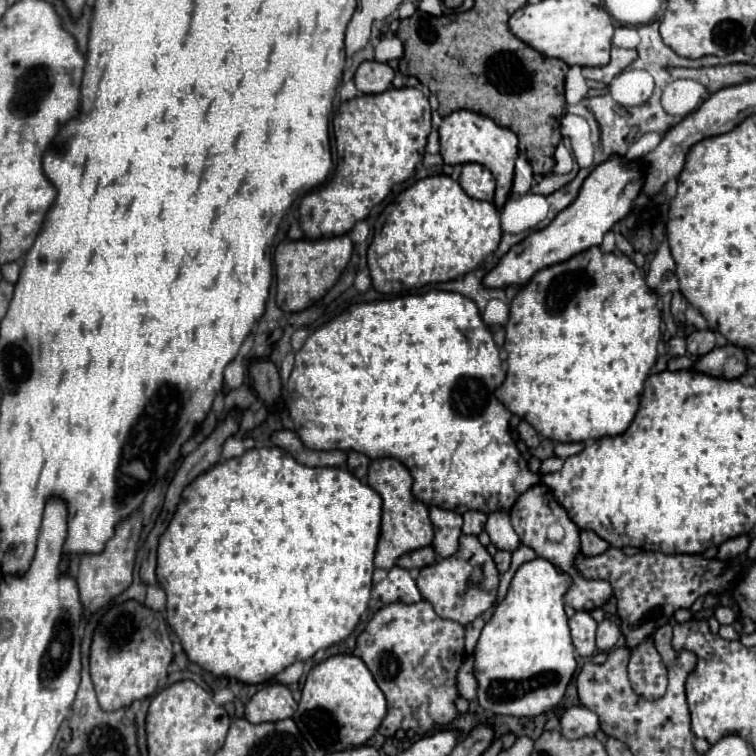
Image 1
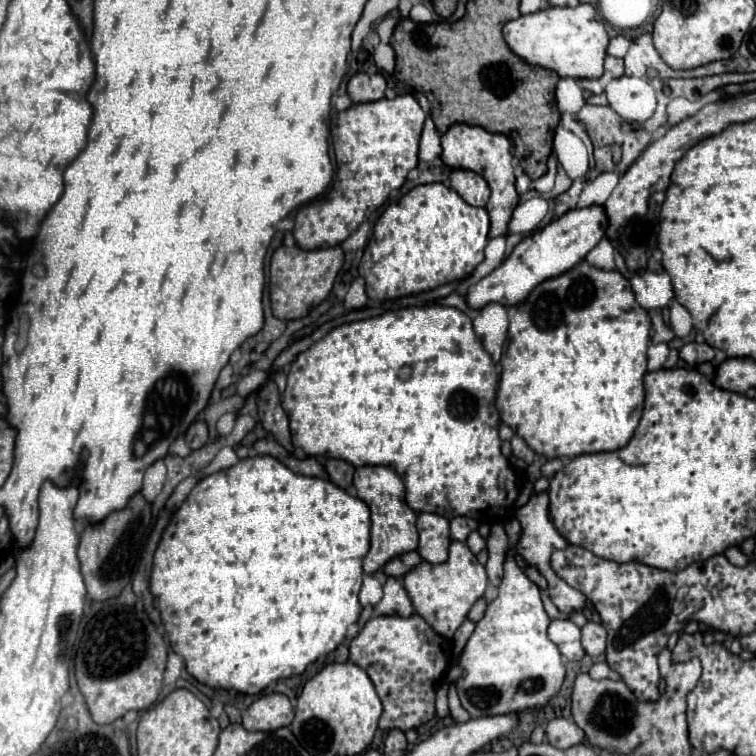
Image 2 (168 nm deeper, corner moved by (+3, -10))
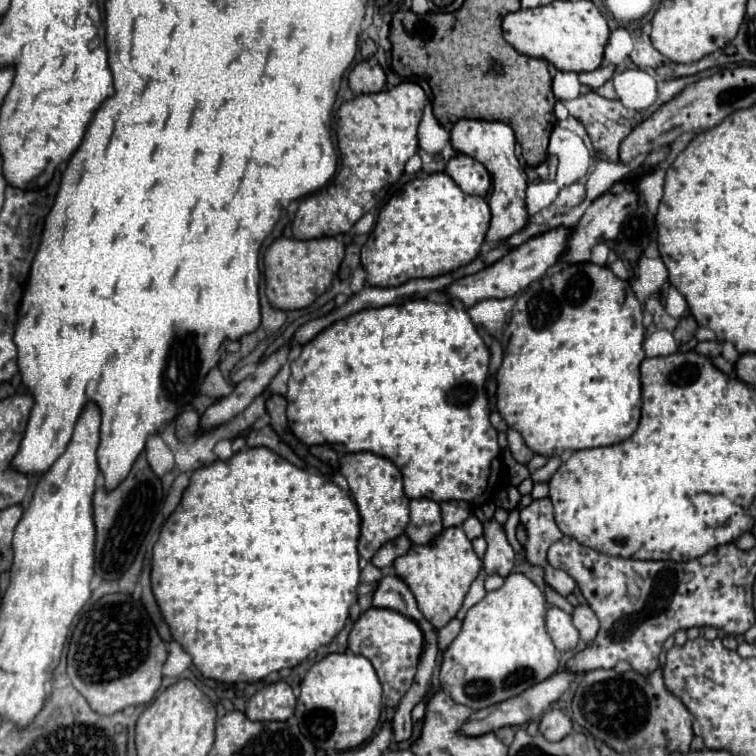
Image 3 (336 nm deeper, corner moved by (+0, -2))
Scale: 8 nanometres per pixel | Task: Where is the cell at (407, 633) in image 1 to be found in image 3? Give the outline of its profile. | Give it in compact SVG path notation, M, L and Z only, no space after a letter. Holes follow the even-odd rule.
M369 608L353 626L349 634L349 650L365 656L375 670L379 670L379 682L383 686L383 706L397 708L401 698L413 684L419 658L425 650L425 634L415 620L387 608Z

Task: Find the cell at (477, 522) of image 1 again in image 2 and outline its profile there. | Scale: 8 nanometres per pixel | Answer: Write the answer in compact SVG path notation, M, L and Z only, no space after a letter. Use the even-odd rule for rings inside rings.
M456 516L456 518L450 520L450 536L452 536L452 540L464 542L466 536L468 536L472 530L476 530L476 528L478 528L476 520L472 520L472 518L468 518L468 516Z

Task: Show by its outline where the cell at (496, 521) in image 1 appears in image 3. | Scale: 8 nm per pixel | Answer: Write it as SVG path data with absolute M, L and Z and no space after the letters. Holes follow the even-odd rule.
M519 572L505 578L499 590L487 592L465 616L463 628L445 650L439 680L457 704L481 710L509 700L559 672L559 654L545 628L545 596Z

